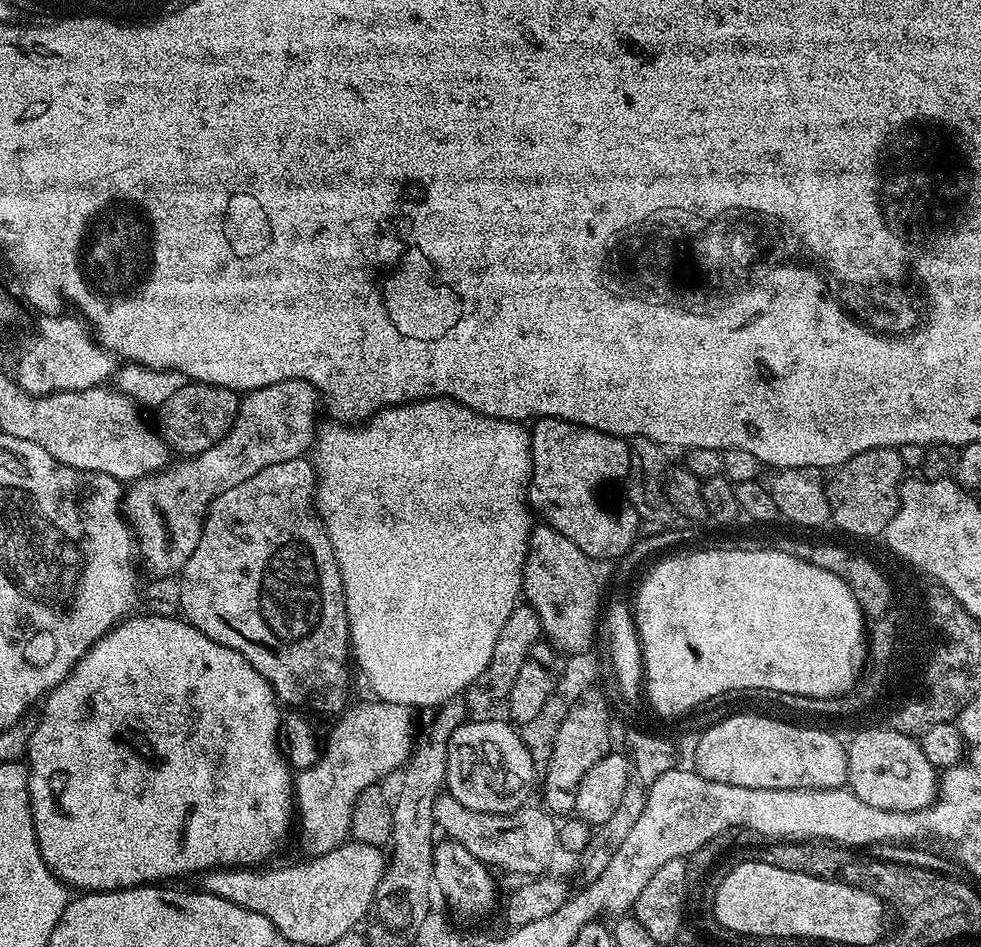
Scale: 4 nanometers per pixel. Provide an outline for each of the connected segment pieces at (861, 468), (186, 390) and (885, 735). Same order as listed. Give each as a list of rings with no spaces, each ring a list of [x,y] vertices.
[[[877,448],[850,458],[831,473],[827,481],[828,514],[831,523],[837,524],[848,536],[880,536],[888,530],[888,523],[900,508],[900,485],[905,479],[906,469],[899,451],[895,448]]]
[[[185,382],[160,408],[155,409],[154,427],[173,453],[181,457],[197,456],[210,450],[234,425],[241,397],[228,388],[213,384]]]
[[[891,726],[885,728],[864,728],[851,741],[847,741],[848,749],[848,782],[847,787],[866,806],[878,806],[878,810],[887,812],[913,812],[930,806],[936,800],[938,791],[938,770],[922,754],[920,741],[916,736],[908,736],[898,732]]]

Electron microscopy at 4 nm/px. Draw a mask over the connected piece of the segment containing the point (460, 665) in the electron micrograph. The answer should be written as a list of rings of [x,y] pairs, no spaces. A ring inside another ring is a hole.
[[[433,398],[431,400],[414,400],[411,404],[398,404],[394,408],[382,408],[375,416],[369,416],[359,426],[349,426],[339,422],[328,422],[324,429],[321,427],[315,433],[314,441],[314,467],[318,473],[318,483],[315,487],[315,509],[319,515],[321,524],[324,526],[326,534],[329,536],[330,546],[333,548],[333,557],[337,562],[337,569],[340,572],[341,584],[344,587],[345,613],[348,615],[348,632],[351,640],[351,659],[360,667],[360,672],[364,675],[366,683],[372,687],[371,695],[377,700],[385,700],[391,704],[401,704],[410,710],[416,708],[439,709],[450,700],[455,700],[464,692],[476,679],[483,677],[488,671],[488,663],[494,651],[494,644],[498,639],[498,634],[502,631],[502,626],[510,617],[512,611],[518,605],[522,596],[524,586],[524,563],[526,562],[526,550],[528,549],[528,535],[532,533],[534,527],[534,516],[526,503],[526,493],[528,482],[532,475],[532,437],[529,429],[523,423],[515,420],[499,420],[493,416],[483,416],[480,412],[475,412],[472,408],[467,408],[464,404],[459,404],[456,400],[447,398]]]

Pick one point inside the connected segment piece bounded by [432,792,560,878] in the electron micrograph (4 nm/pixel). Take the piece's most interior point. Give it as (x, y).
(525, 842)

